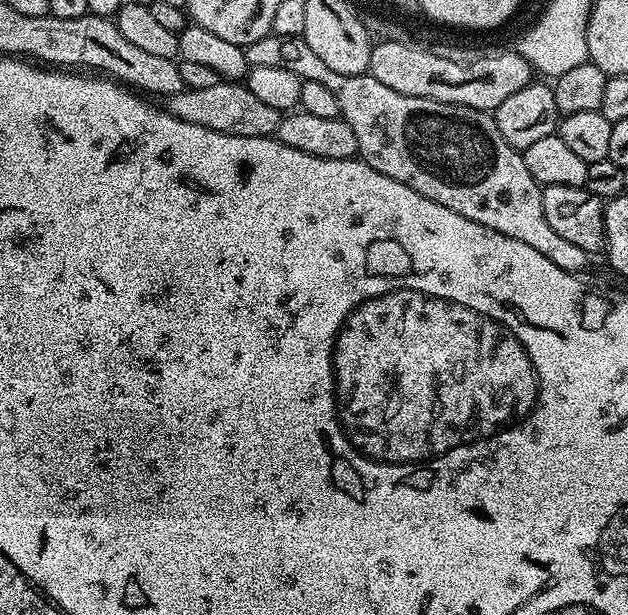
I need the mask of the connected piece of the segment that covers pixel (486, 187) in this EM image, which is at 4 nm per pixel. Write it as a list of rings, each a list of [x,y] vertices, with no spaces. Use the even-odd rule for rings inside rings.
[[[271,34],[260,38],[260,42],[252,42],[245,45],[244,49],[250,68],[255,68],[256,66],[280,66],[283,70],[292,70],[292,74],[296,74],[303,81],[320,82],[325,89],[332,90],[336,100],[339,102],[342,119],[346,120],[348,126],[352,126],[353,132],[356,133],[358,156],[368,166],[372,166],[372,170],[380,170],[380,174],[388,174],[388,178],[396,178],[396,182],[404,182],[404,186],[412,186],[412,190],[416,190],[416,194],[424,194],[424,198],[432,198],[432,202],[440,202],[440,206],[448,206],[448,210],[456,210],[456,214],[464,214],[464,218],[472,218],[472,222],[480,222],[480,226],[488,226],[488,230],[496,230],[508,238],[516,238],[516,242],[528,242],[528,246],[532,246],[532,250],[540,250],[540,254],[544,254],[544,258],[548,258],[548,262],[556,262],[556,266],[560,266],[560,270],[575,274],[582,274],[582,271],[585,270],[588,253],[580,250],[580,246],[560,238],[560,234],[556,234],[556,230],[552,230],[552,226],[548,226],[548,218],[544,218],[542,188],[532,178],[532,174],[528,174],[528,166],[524,166],[524,158],[521,151],[508,146],[508,142],[504,142],[504,134],[500,134],[500,130],[496,130],[496,122],[491,113],[472,110],[468,106],[436,102],[432,98],[412,98],[412,94],[400,94],[397,90],[390,89],[389,86],[383,86],[369,74],[336,74],[336,70],[328,70],[328,65],[316,55],[312,50],[312,46],[308,46],[308,42],[303,40],[301,36],[276,36]]]

